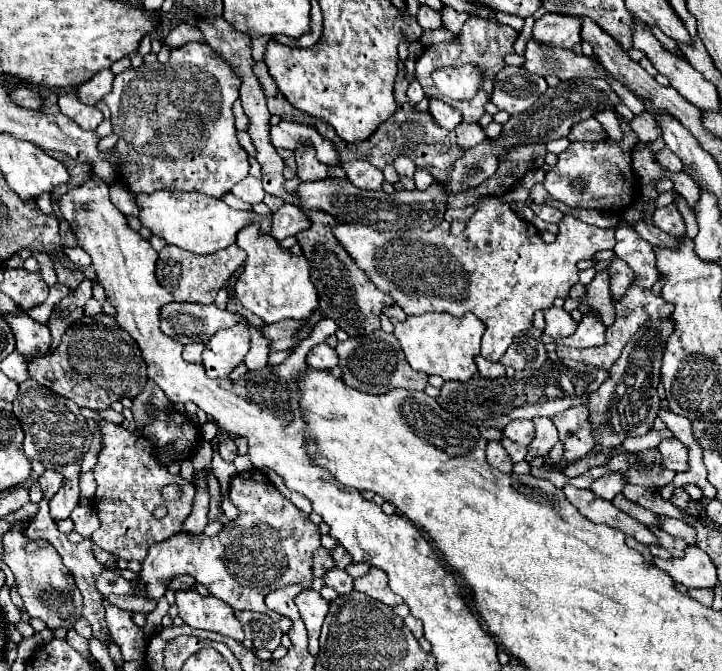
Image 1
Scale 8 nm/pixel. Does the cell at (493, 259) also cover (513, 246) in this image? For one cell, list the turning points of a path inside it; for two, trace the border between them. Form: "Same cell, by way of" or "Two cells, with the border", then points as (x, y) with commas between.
Same cell, by way of (502, 253)

